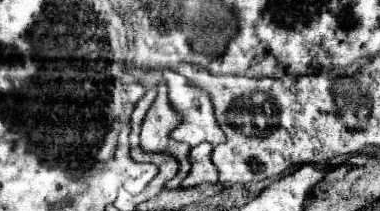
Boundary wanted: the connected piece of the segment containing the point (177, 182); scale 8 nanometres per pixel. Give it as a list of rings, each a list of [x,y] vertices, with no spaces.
[[[159,82],[159,94],[155,102],[151,104],[145,122],[141,126],[141,148],[147,152],[167,152],[173,154],[179,160],[179,172],[173,180],[165,184],[167,190],[175,190],[181,186],[183,178],[187,178],[191,166],[189,166],[189,150],[183,142],[175,142],[169,134],[171,130],[181,122],[181,116],[173,110],[169,96],[167,96],[167,84]]]

